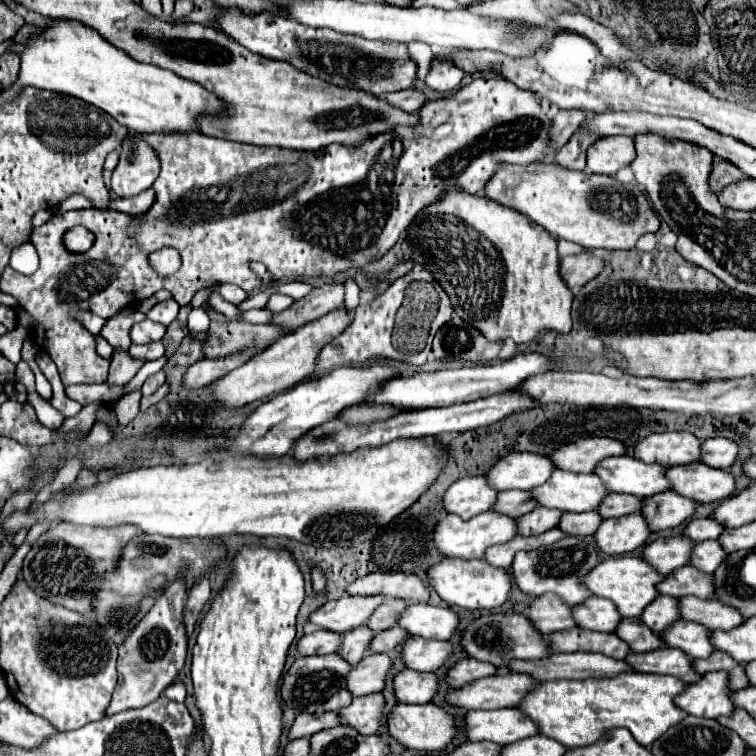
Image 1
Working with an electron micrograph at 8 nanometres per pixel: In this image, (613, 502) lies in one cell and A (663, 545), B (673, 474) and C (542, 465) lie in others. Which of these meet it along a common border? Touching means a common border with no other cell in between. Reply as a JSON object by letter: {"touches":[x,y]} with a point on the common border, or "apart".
{"A":"apart","B":"apart","C":"apart"}

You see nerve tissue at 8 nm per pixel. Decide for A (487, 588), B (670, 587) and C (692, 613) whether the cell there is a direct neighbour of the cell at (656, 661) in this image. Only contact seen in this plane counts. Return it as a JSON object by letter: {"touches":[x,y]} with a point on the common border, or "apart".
{"A":"apart","B":"apart","C":"apart"}

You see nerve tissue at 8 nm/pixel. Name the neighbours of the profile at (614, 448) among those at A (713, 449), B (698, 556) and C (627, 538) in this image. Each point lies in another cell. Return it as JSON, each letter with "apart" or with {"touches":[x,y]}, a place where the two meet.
{"A":"apart","B":"apart","C":"apart"}

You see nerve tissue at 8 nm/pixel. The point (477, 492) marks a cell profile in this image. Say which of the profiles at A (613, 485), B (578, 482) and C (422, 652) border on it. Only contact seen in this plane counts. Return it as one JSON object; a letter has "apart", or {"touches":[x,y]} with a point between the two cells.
{"A":"apart","B":"apart","C":"apart"}

